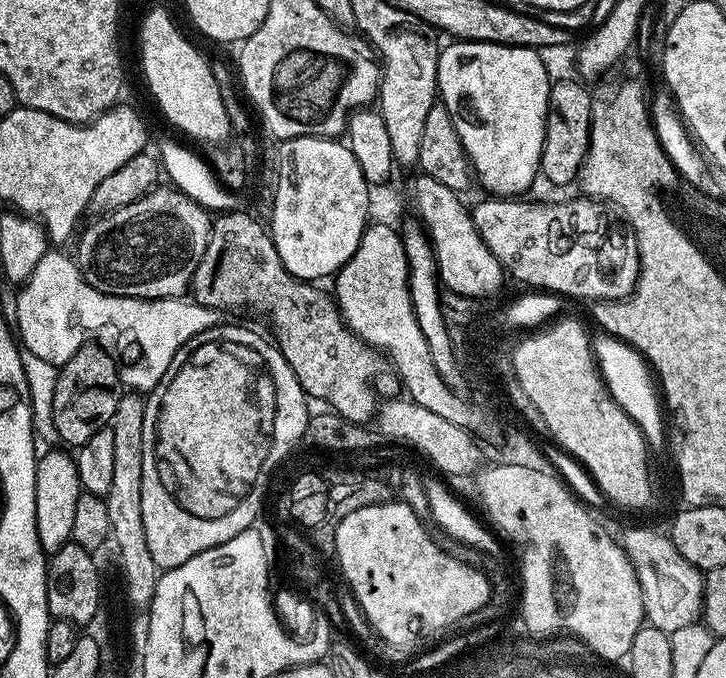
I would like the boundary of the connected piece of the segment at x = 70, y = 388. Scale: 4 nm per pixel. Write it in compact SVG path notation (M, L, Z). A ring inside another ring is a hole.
M88 342L59 369L60 377L52 392L52 424L57 434L71 446L84 444L90 434L98 434L98 430L111 425L122 395L120 369L113 357L112 360L102 349Z

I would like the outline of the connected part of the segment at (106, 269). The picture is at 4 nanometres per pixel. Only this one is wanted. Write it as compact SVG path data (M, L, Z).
M173 186L164 187L153 188L130 206L97 215L96 221L84 233L79 233L81 236L80 241L79 236L75 241L74 259L90 286L111 296L137 296L139 300L170 300L183 297L189 291L194 270L198 262L202 262L202 254L206 254L206 246L210 242L213 217L207 208L186 193Z

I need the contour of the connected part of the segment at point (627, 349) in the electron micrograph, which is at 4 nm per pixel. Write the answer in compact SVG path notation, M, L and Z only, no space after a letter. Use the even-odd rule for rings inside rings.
M605 332L599 333L599 335L598 338L593 339L593 353L597 358L597 365L608 387L608 392L614 398L616 404L639 426L649 449L653 453L660 451L666 444L664 434L664 428L666 432L666 422L662 402L648 362L634 347L623 340Z

